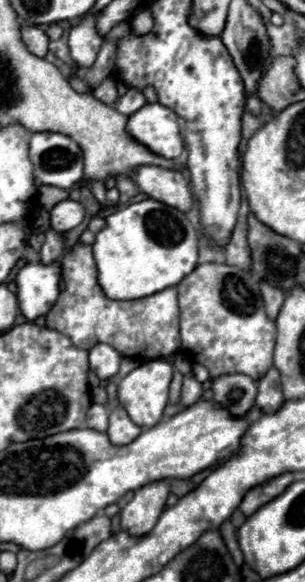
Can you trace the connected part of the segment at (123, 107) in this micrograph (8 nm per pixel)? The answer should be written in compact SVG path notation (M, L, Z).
M128 89L120 99L118 99L118 111L122 113L122 115L132 115L132 113L136 113L140 107L144 107L146 105L146 99L144 99L144 95L138 91L138 89Z

